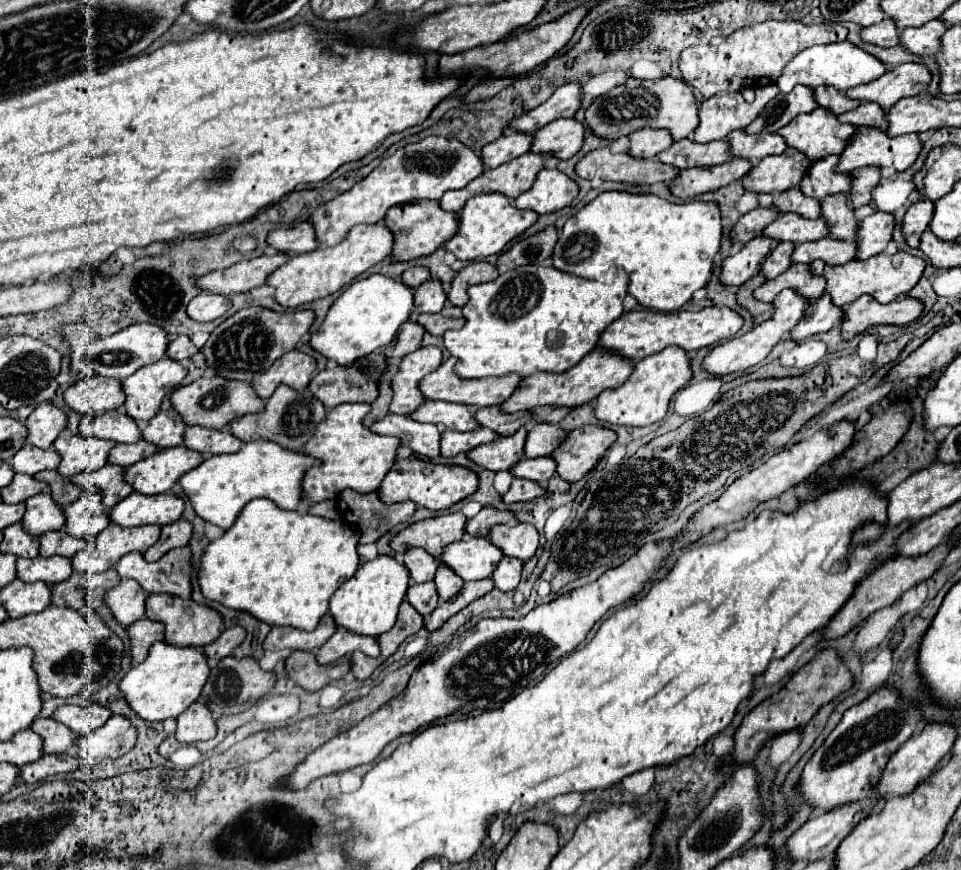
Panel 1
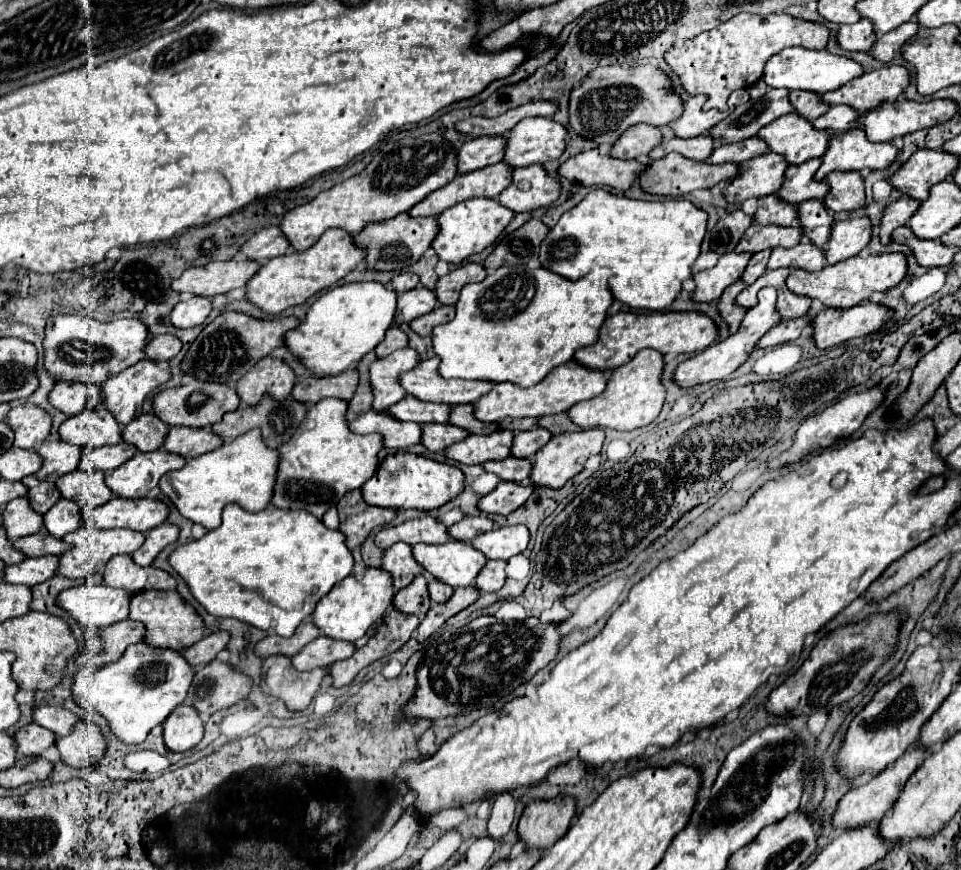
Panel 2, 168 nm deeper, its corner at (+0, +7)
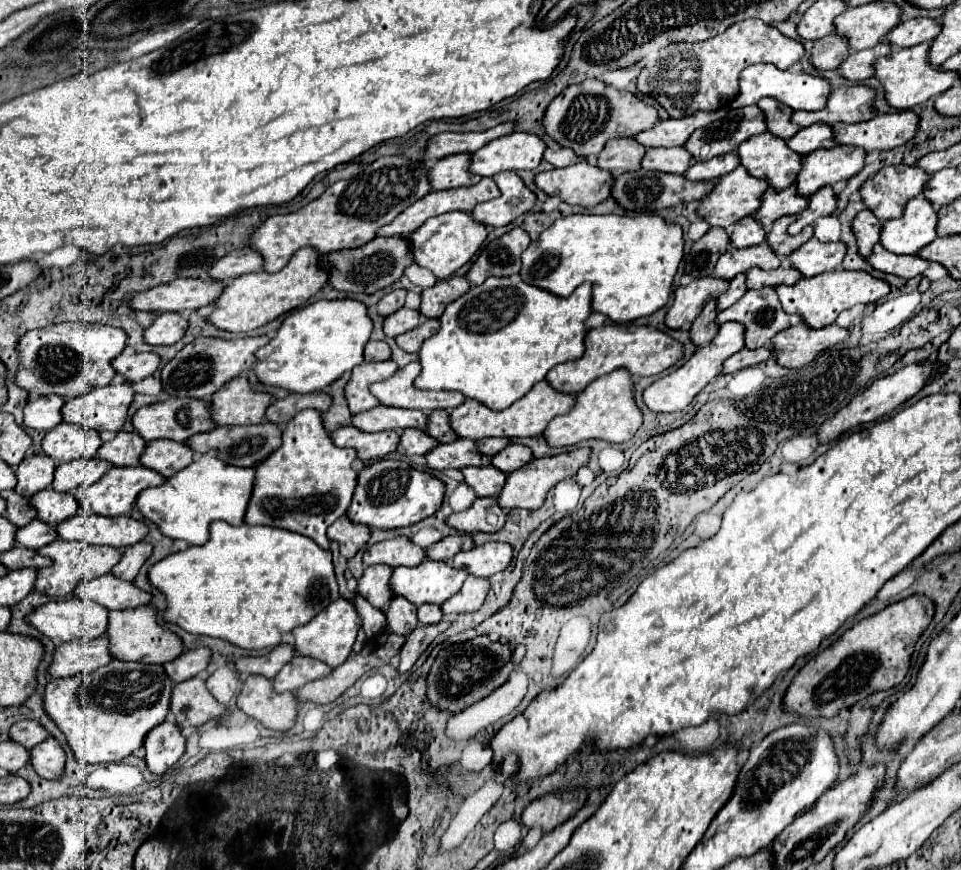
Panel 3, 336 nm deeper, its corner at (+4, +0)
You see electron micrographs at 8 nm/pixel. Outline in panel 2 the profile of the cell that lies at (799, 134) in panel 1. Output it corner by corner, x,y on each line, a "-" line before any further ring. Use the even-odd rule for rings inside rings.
792,112
776,118
756,136
768,144
768,152
784,156
788,164
802,164
826,152
830,132
816,130
808,120

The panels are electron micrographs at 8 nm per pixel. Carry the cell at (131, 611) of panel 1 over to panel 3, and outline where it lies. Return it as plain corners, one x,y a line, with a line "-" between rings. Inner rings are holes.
78,597
72,599
54,599
38,609
34,609
28,615
28,623
40,629
44,635
50,639
60,639
60,641
72,641
72,639
96,639
98,635
104,635
108,629
108,609
92,603
92,601
82,601

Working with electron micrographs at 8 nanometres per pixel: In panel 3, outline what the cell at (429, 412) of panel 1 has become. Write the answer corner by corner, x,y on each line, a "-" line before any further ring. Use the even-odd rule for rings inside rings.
378,405
370,411
354,415
352,425
362,429
362,431
386,431
386,429
404,431
408,427
426,429
428,427
428,415
424,411

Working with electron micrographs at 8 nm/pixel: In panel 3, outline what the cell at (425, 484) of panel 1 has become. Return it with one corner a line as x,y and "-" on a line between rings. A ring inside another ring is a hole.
380,459
360,471
358,485
346,515
354,523
362,523
374,529
406,527
434,515
442,507
444,491
446,487
438,477
426,471
418,471
406,461

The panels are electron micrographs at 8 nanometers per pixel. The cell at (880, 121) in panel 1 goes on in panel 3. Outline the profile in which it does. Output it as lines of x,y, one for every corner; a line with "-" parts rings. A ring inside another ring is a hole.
814,123
810,127
804,127
794,137
790,137
786,143
792,151
798,151
802,155
808,155
810,151
816,151
822,147
824,149
836,147
834,131
828,123

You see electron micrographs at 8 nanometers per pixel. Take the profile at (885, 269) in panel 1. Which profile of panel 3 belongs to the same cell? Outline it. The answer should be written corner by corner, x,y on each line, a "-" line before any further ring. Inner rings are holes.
828,271
818,277
802,277
796,285
778,285
776,293
786,313
798,313
812,329
832,325
836,317
858,303
874,303
890,293
890,283
876,279
866,271

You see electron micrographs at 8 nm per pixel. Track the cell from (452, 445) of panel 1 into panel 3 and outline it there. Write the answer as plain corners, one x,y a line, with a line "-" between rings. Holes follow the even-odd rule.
406,429
400,435
400,445
398,445
398,453
412,457
412,455
426,455
430,453
434,447
438,447
440,443
430,437
426,431
422,429

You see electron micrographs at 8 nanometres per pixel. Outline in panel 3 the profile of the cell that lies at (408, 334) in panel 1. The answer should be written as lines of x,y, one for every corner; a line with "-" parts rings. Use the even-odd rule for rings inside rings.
370,341
366,343
366,351
364,351
364,359
370,361
386,361
392,357
392,349
386,341

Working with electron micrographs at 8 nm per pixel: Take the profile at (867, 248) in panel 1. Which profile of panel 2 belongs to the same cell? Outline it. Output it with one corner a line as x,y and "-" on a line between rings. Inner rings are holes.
866,216
856,220
838,220
832,226
828,244
824,246
826,264
856,256
870,242
870,220

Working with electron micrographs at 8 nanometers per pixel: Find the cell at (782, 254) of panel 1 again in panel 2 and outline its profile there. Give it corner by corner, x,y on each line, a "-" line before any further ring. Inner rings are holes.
762,250
758,254
754,254
742,274
742,282
744,284
752,284
756,282
764,272
766,272
766,264
768,264
768,256
770,256
770,250

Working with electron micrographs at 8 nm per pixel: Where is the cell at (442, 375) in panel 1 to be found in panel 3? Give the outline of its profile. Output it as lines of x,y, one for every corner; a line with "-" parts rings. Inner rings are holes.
410,363
398,369
390,379
370,385
370,391
380,399
382,405
436,411
436,409
454,409
466,397
460,391
422,391
414,387
414,379
420,375
420,363

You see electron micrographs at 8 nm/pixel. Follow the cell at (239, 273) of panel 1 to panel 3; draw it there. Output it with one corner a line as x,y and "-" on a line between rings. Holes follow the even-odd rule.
180,277
176,281
170,281
166,285
152,287
144,293
138,293
132,297
130,307
140,311
154,311
154,313
166,313
166,311
184,311
184,309
200,309
204,305
210,305
222,295
224,283
212,281
212,279
192,279
192,277

